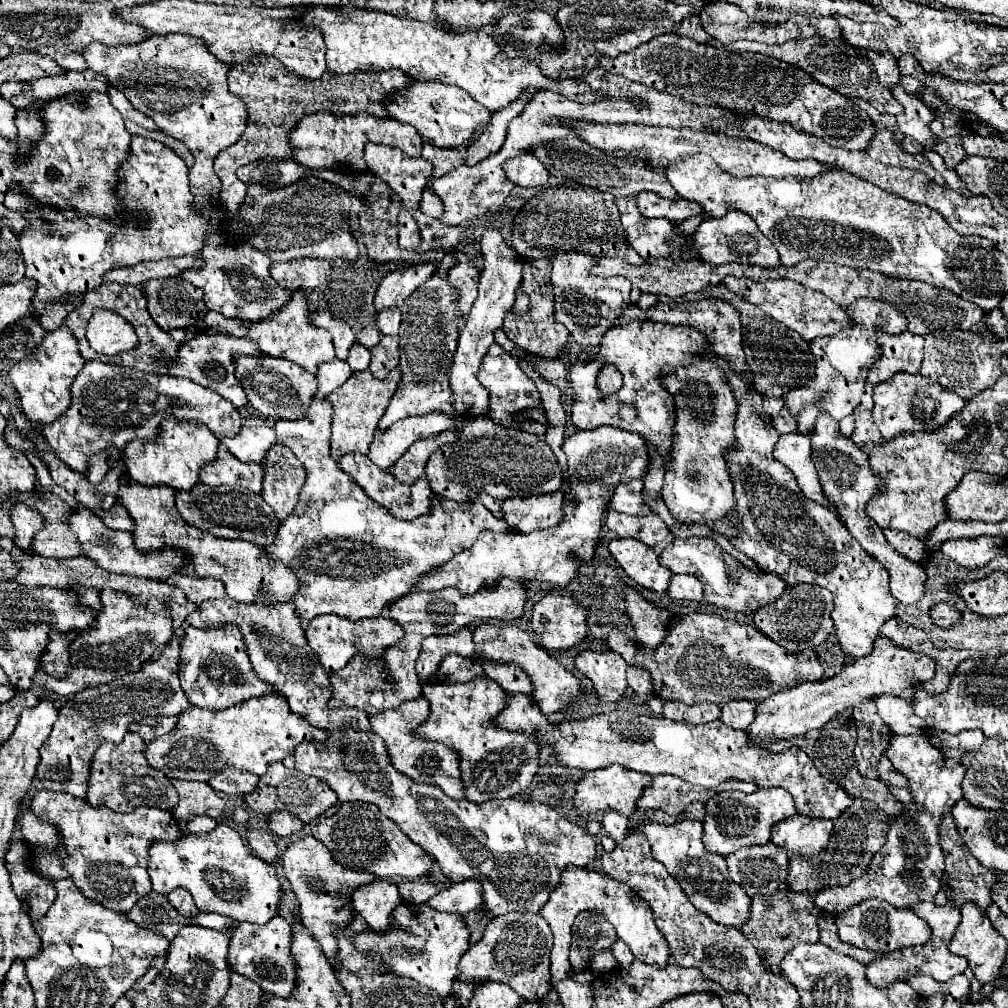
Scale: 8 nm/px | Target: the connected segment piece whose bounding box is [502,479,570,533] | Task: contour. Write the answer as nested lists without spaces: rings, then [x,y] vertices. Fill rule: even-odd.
[[[565,479],[566,489],[554,491],[548,495],[532,495],[524,499],[508,499],[502,503],[504,519],[510,529],[514,531],[534,531],[534,529],[546,529],[558,525],[562,521],[562,507],[564,507],[564,495],[570,493],[570,485]]]

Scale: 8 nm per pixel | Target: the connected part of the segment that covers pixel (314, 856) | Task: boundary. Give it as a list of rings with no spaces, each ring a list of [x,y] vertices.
[[[308,835],[300,841],[294,841],[286,849],[286,853],[282,857],[282,863],[284,863],[286,877],[292,885],[292,891],[296,893],[296,897],[300,901],[300,919],[302,919],[302,923],[314,933],[314,937],[318,937],[318,943],[322,945],[322,951],[326,953],[328,961],[332,963],[332,967],[338,969],[338,957],[336,957],[338,945],[336,945],[336,939],[334,939],[332,931],[336,927],[346,925],[352,919],[352,911],[342,909],[342,903],[344,903],[346,897],[352,895],[352,891],[356,887],[374,881],[374,875],[342,867],[340,863],[336,863],[332,859],[326,845],[318,839],[314,839],[312,835]]]

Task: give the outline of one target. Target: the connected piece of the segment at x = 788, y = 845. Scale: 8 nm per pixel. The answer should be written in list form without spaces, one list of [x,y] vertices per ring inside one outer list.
[[[798,813],[786,821],[778,821],[772,827],[772,841],[794,855],[818,855],[828,845],[832,827],[834,823],[828,819]]]

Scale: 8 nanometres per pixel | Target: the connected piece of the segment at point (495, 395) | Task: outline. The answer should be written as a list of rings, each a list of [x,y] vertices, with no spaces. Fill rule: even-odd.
[[[496,343],[488,349],[488,353],[482,359],[482,365],[478,371],[478,381],[490,391],[488,415],[492,421],[498,421],[498,425],[518,427],[518,423],[514,423],[514,413],[518,413],[520,409],[526,409],[526,407],[540,405],[538,389],[534,389],[532,381],[526,377],[526,373],[522,373],[522,369],[518,367],[518,361]]]

